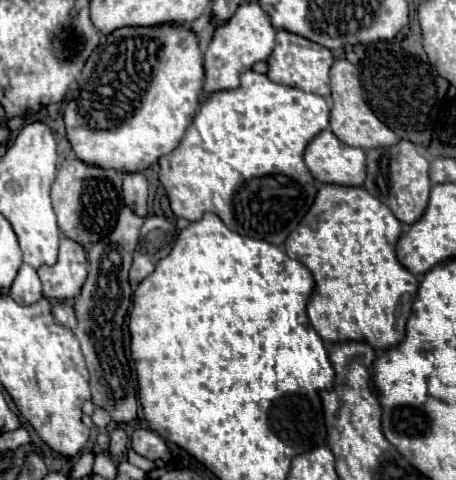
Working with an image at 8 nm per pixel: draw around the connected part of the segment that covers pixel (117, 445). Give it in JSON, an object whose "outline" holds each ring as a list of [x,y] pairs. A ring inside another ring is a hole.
{"outline":[[[116,427],[112,433],[110,433],[110,453],[112,455],[122,455],[126,451],[126,445],[128,445],[128,435],[122,427]]]}

